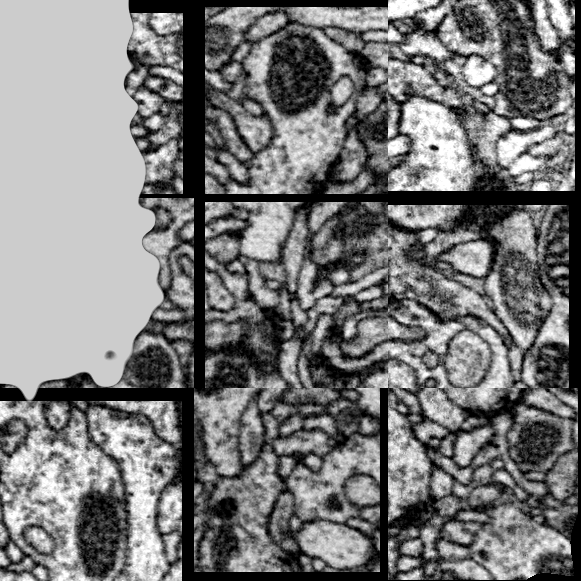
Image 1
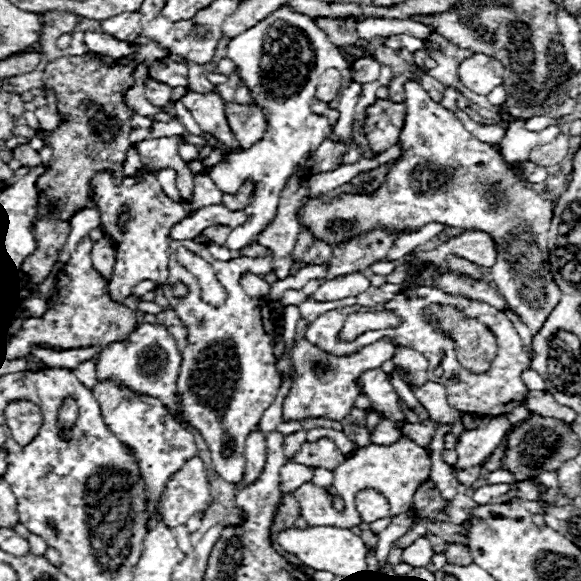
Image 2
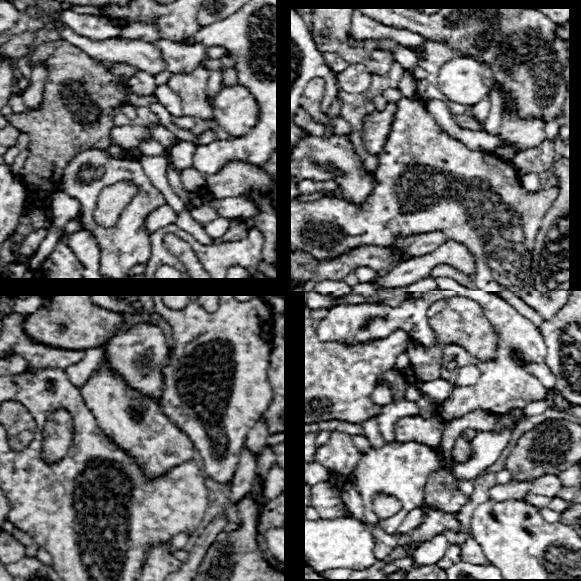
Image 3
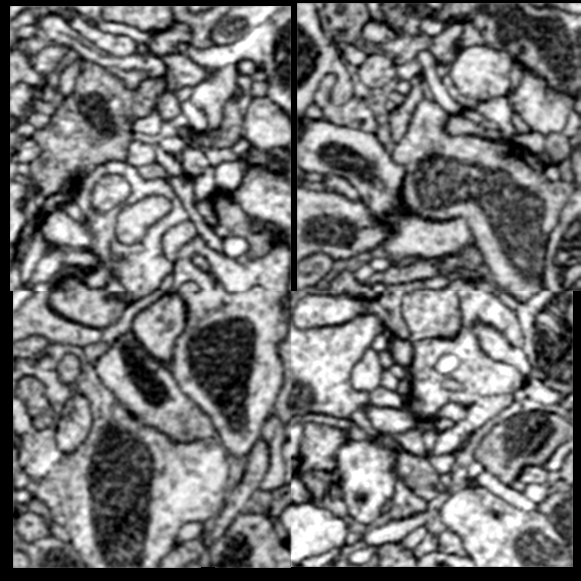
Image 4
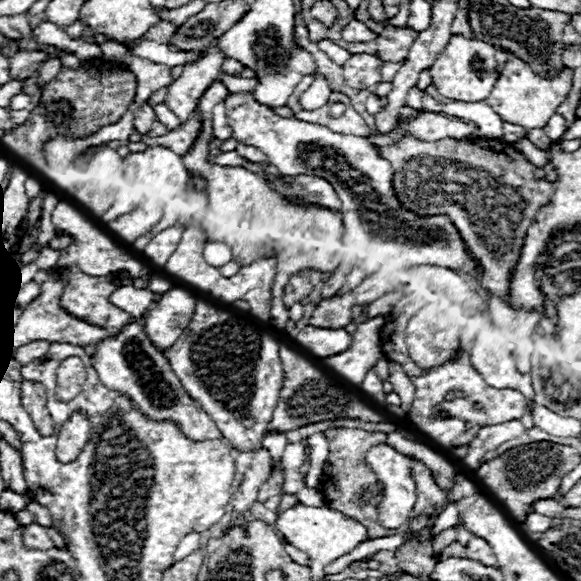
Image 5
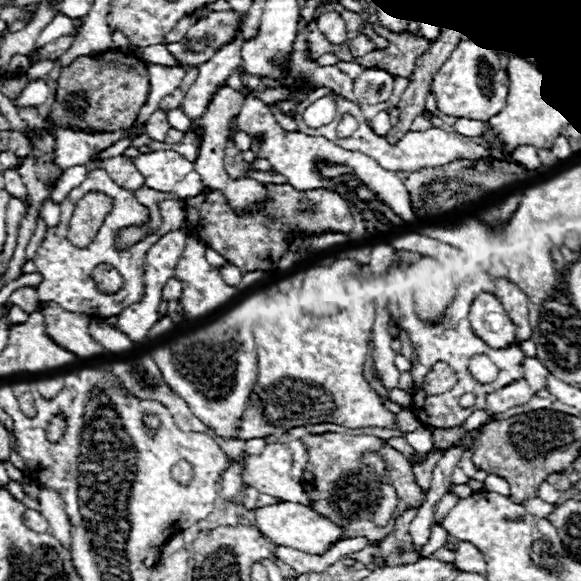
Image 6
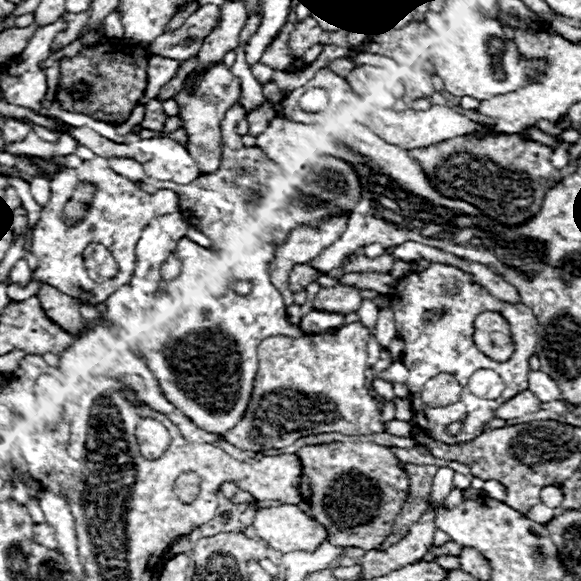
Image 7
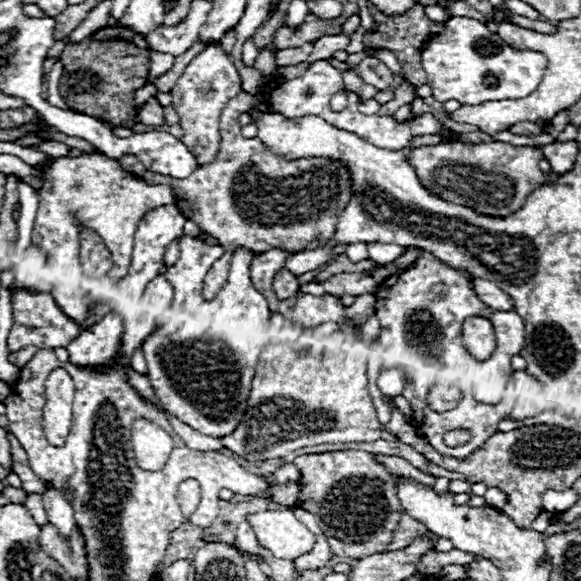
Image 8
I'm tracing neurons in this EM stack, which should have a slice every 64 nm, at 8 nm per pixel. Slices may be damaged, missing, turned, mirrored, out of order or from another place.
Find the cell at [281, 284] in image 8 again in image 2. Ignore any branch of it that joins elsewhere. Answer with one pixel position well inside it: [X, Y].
[311, 251]

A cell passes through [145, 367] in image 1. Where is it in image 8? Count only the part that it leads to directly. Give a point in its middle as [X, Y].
[159, 296]

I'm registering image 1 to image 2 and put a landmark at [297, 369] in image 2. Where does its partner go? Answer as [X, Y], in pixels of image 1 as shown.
[308, 377]

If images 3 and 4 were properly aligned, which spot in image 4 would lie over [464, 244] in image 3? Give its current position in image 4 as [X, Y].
[482, 238]

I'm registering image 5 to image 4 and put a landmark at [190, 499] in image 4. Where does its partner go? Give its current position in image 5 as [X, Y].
[194, 504]

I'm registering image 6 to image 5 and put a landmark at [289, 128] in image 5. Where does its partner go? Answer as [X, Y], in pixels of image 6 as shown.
[301, 143]

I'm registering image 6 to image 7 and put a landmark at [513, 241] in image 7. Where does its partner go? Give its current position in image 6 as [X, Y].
[492, 226]

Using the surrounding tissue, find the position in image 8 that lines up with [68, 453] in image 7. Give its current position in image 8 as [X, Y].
[70, 461]

